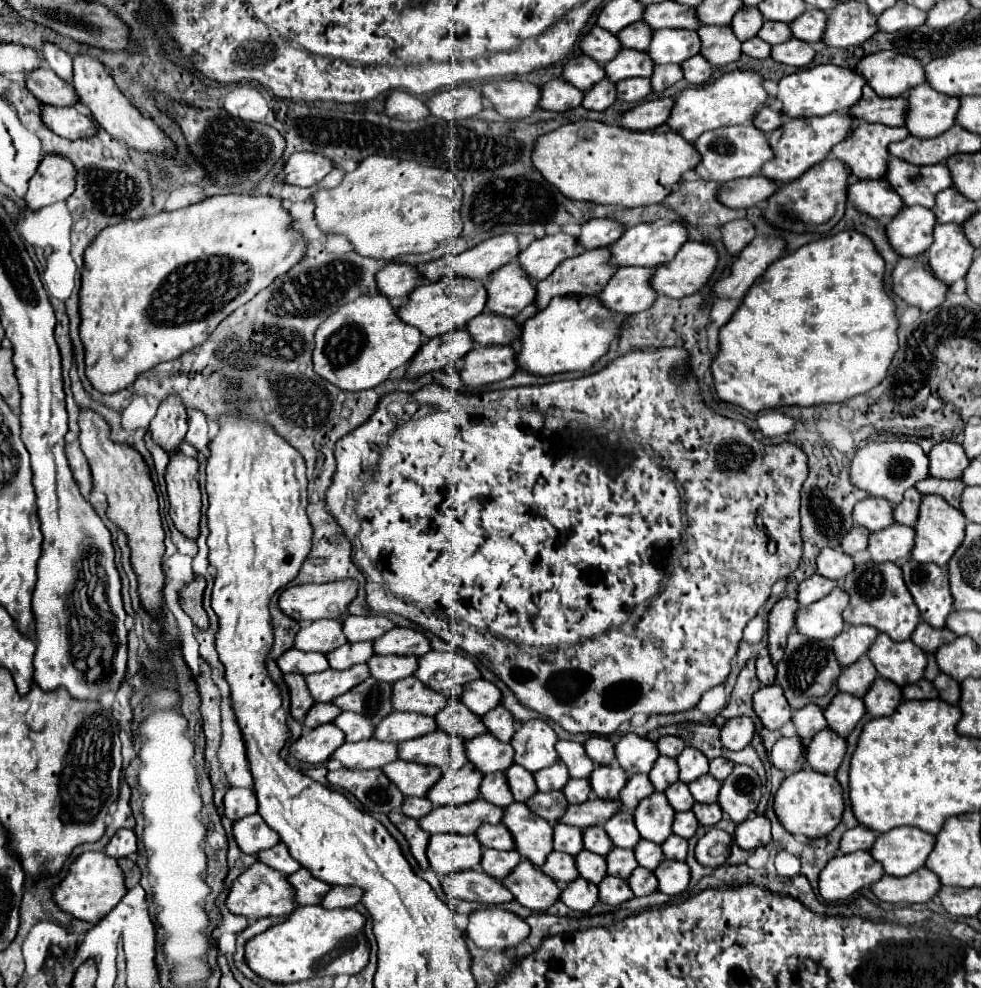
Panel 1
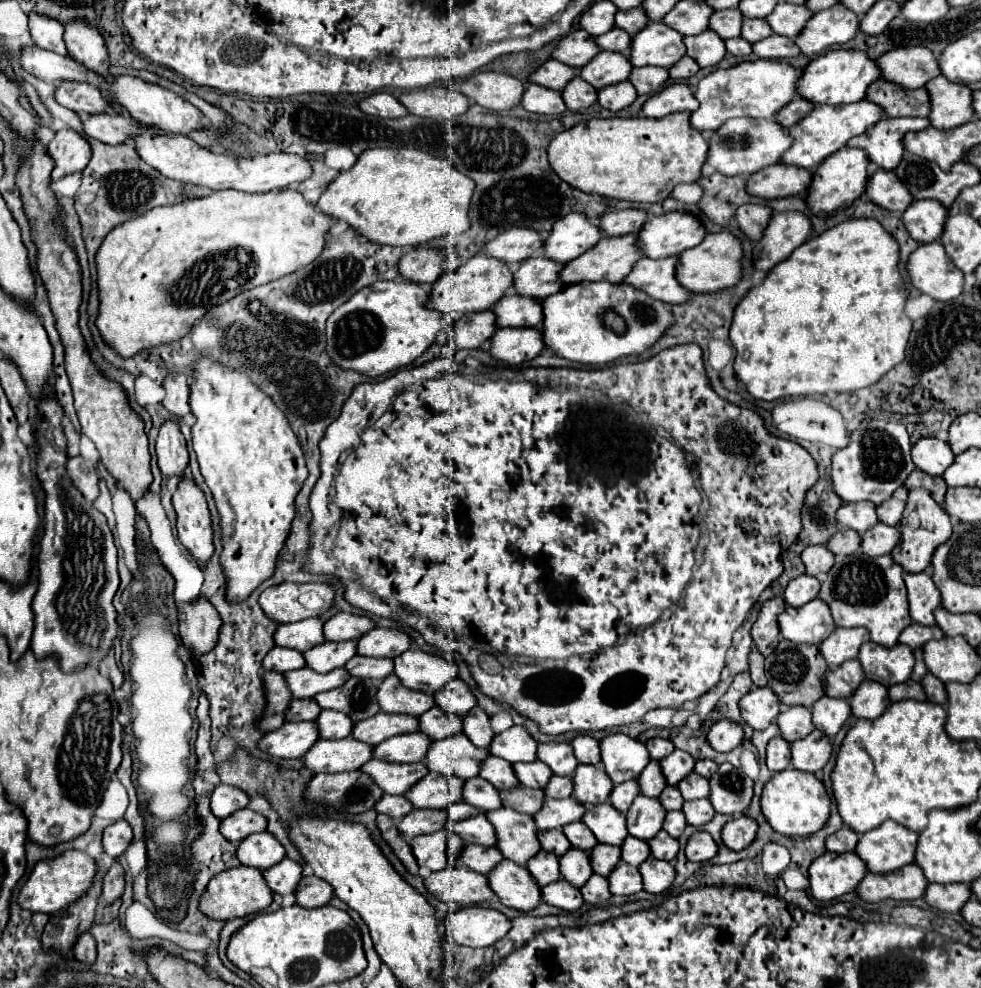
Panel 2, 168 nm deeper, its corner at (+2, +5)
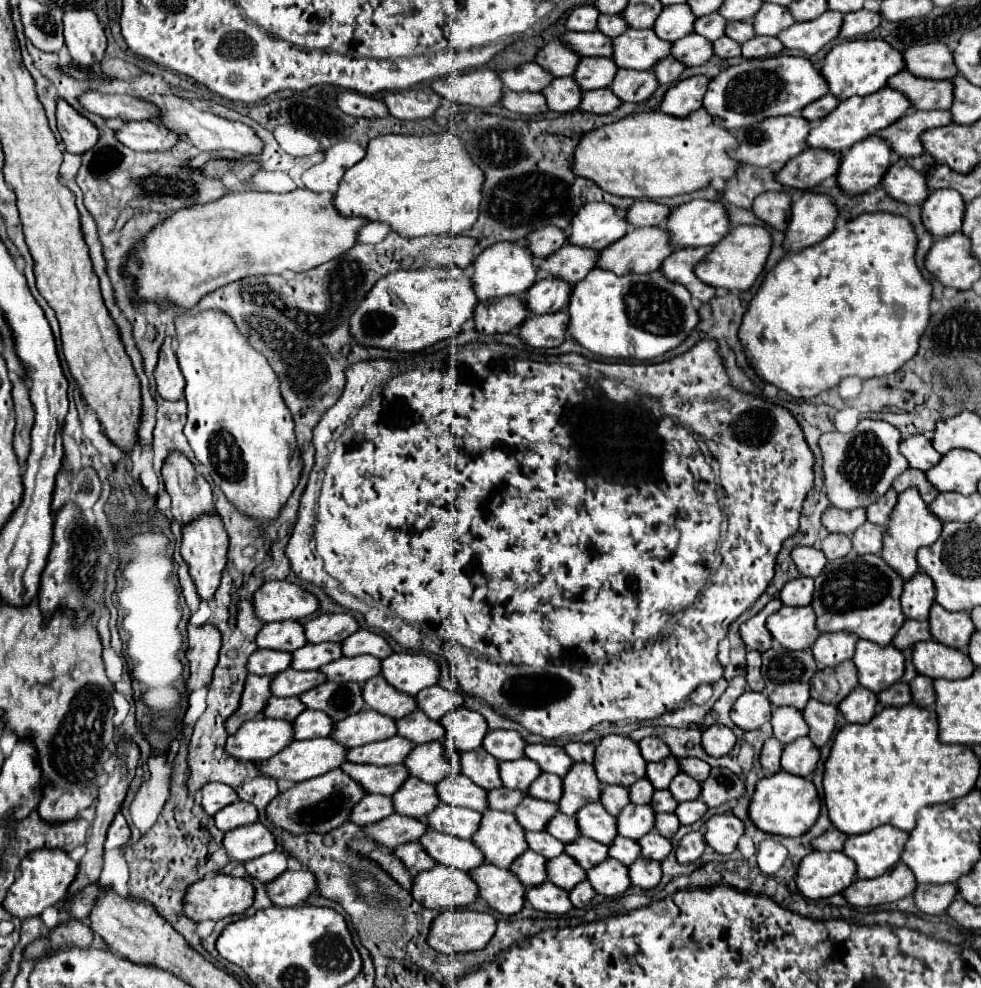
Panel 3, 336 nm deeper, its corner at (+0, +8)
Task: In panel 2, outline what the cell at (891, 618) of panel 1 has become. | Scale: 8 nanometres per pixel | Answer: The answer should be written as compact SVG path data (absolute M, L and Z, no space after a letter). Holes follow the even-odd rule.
M855 552L851 556L839 556L837 564L829 570L825 580L821 582L821 600L829 604L833 620L837 626L853 628L853 626L865 626L871 634L871 640L881 646L895 646L897 636L913 622L909 616L907 606L907 588L903 582L903 568L891 558L891 556L865 556L863 552Z

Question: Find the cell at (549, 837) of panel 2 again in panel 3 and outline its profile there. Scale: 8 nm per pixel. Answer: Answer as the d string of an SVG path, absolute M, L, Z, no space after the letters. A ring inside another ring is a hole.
M539 831L539 833L527 833L525 835L525 841L529 845L531 851L547 857L547 859L553 859L557 855L563 853L563 843L557 841L555 837L551 837L549 833L545 831Z

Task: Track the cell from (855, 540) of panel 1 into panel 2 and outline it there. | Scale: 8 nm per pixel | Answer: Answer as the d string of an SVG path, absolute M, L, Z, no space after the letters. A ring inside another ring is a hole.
M849 528L837 532L827 544L827 548L837 556L849 556L849 554L857 552L859 546L861 546L861 536Z

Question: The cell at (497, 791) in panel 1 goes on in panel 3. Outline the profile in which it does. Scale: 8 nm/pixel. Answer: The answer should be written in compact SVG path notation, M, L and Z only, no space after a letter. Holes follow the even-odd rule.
M455 773L453 777L445 777L439 785L435 785L437 795L443 803L449 801L461 801L461 803L449 803L449 805L463 805L467 809L477 809L483 813L487 809L487 791L479 789L471 779L463 777L461 773Z

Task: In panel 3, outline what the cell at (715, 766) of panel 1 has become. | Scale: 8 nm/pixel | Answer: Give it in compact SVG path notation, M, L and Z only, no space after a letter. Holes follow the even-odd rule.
M687 757L687 759L679 759L679 767L683 773L687 773L689 777L693 777L695 781L705 781L709 777L709 771L711 767L701 761L701 759L695 759L695 757Z

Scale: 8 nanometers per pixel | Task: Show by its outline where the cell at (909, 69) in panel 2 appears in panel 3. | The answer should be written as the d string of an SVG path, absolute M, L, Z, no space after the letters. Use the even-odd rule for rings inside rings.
M943 43L915 45L903 53L907 71L925 79L953 79L957 75L951 51Z

